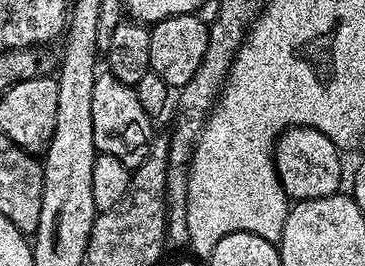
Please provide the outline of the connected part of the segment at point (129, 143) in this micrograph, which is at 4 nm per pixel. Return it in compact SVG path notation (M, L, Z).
M110 73L96 74L93 85L93 141L96 152L117 157L117 161L132 169L138 167L151 145L151 123L152 116L141 109L134 87L117 81L117 77Z

